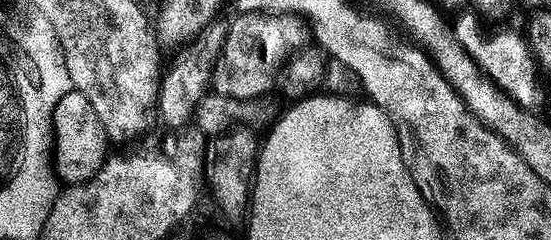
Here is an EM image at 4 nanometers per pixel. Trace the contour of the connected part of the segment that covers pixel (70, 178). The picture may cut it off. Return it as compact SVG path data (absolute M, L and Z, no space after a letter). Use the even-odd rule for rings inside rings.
M71 90L59 98L53 115L53 146L52 159L55 161L55 172L66 185L82 184L92 180L99 169L105 165L107 153L111 148L99 122L99 114L91 107L87 94L79 94Z

